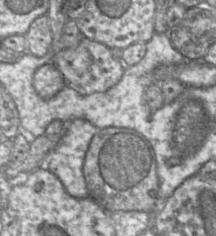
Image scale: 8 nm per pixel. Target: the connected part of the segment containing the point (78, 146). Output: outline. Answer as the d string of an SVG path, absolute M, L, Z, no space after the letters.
M84 119L67 123L66 131L42 168L52 172L66 192L77 199L90 197L83 175L83 164L92 137L98 128Z

